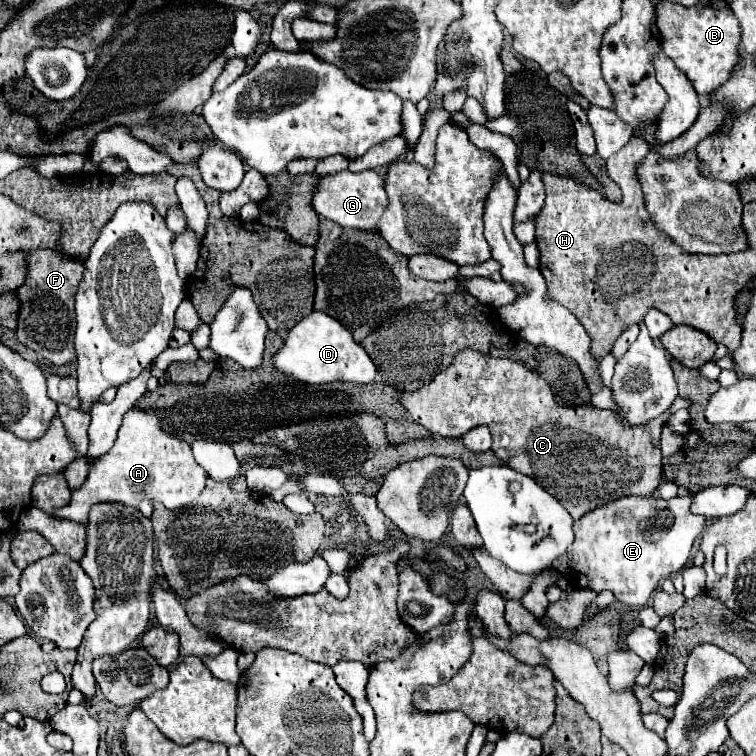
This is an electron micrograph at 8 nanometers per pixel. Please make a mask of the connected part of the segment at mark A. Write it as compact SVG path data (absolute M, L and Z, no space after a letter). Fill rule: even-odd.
M132 408L124 416L114 446L104 456L94 460L86 476L86 482L80 488L72 490L72 498L66 504L66 508L56 510L52 516L88 524L90 508L98 502L120 502L130 508L138 508L138 504L144 498L160 502L168 510L178 510L190 504L194 498L198 498L204 486L206 486L206 472L192 458L190 446L182 442L180 448L180 440L172 438L162 430L156 412Z

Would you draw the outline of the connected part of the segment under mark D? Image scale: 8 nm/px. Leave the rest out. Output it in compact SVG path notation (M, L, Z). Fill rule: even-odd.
M312 312L308 318L298 322L290 332L284 348L274 356L274 364L284 374L294 376L306 384L328 384L328 382L352 382L370 384L376 380L376 366L362 346L352 340L352 334L334 318L324 312Z

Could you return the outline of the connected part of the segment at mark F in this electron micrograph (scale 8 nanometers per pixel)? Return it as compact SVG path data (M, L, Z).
M34 250L28 254L28 278L26 284L16 292L20 298L18 314L18 340L50 360L56 366L64 366L76 358L74 352L74 294L82 280L84 264L74 258L60 256L52 250Z

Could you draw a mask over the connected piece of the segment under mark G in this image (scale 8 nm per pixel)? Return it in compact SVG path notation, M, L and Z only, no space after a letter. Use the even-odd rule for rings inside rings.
M342 170L338 174L320 176L312 196L312 208L316 210L318 216L328 218L340 226L350 226L358 230L374 230L376 222L386 210L386 204L388 198L384 192L384 178L380 178L374 170L364 170L358 174Z

